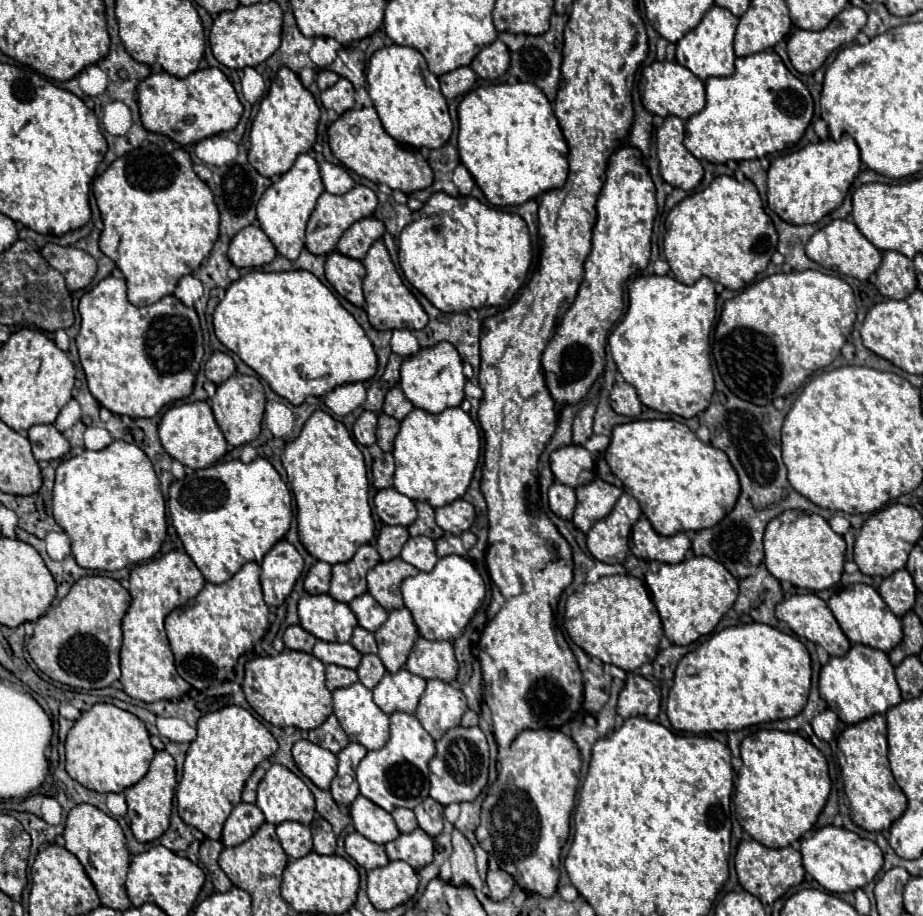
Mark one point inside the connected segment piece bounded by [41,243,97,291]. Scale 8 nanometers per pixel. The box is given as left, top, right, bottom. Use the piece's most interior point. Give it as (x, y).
(78, 268)

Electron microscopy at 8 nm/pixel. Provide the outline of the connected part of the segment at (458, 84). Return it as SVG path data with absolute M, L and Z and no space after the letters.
M459 67L459 69L455 69L455 71L439 77L441 93L447 99L455 99L459 95L465 95L467 91L473 89L475 81L477 81L477 75L469 67Z

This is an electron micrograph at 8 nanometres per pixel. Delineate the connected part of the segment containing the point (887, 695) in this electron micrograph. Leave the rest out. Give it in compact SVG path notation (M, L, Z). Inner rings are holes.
M853 645L847 657L831 657L829 663L821 669L819 679L821 699L827 701L829 709L845 723L855 725L873 715L885 715L891 707L899 705L901 691L895 681L893 665L889 663L887 653L879 649L871 649L865 645Z

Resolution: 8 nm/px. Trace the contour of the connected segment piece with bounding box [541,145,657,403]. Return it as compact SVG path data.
M623 145L609 157L605 185L597 199L597 223L593 227L593 249L585 261L585 277L577 299L563 315L553 339L543 351L541 365L551 397L559 403L577 403L605 369L605 345L611 327L623 315L627 279L649 265L651 229L657 215L655 185L643 163L641 151Z

